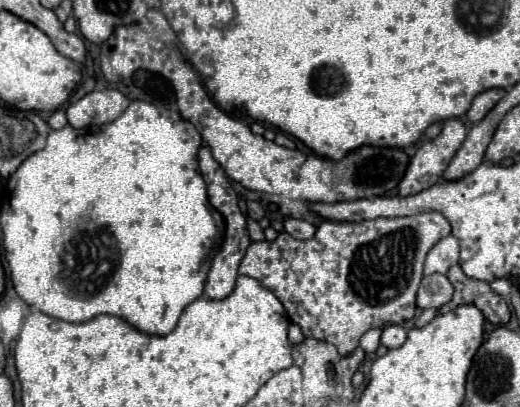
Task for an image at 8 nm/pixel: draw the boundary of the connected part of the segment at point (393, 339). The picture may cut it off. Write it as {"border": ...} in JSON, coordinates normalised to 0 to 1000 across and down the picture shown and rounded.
{"border":[[[762,796],[738,801],[738,806],[735,806],[735,830],[731,830],[731,840],[735,840],[742,855],[769,855],[769,850],[781,840],[781,806],[777,806],[777,801],[762,801]]]}

